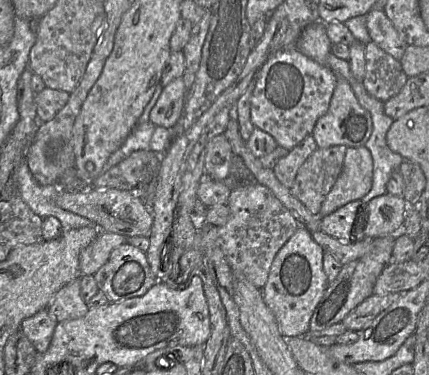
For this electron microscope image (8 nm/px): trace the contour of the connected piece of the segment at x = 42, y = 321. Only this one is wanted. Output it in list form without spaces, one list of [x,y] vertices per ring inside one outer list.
[[[46,308],[23,320],[20,329],[31,341],[36,352],[44,353],[50,345],[57,324],[58,322],[49,314]]]

